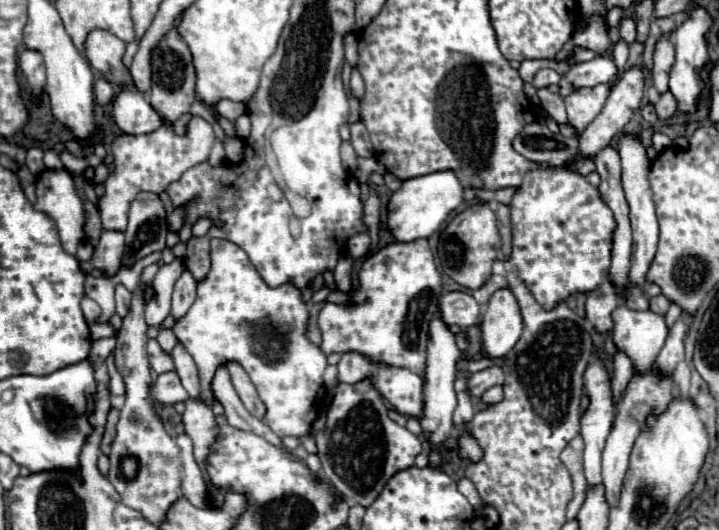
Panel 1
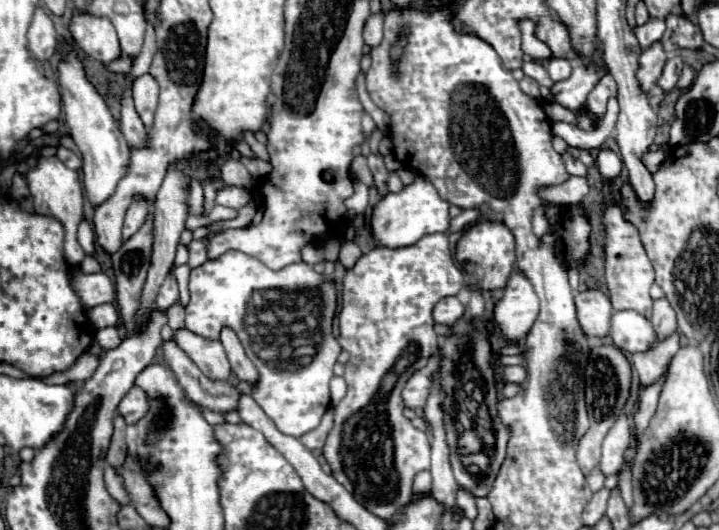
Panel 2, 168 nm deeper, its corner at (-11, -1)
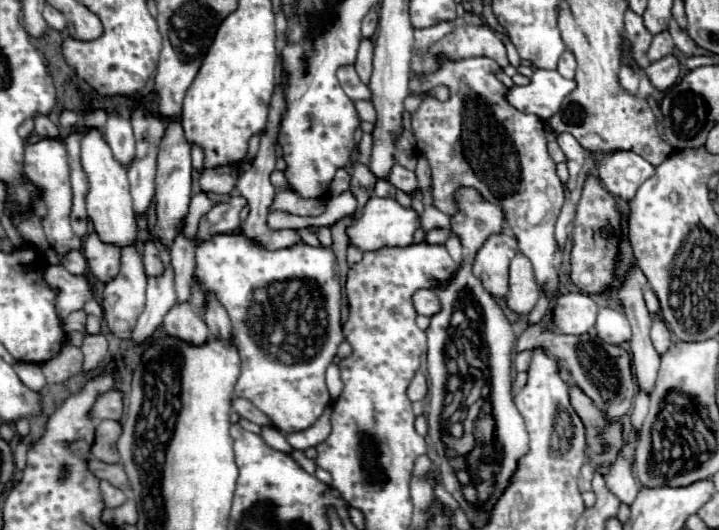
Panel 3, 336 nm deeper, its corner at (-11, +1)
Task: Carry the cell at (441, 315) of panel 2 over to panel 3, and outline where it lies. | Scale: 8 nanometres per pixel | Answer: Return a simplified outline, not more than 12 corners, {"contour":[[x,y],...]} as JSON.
{"contour":[[417,291],[413,303],[419,315],[433,317],[441,311],[433,291]]}

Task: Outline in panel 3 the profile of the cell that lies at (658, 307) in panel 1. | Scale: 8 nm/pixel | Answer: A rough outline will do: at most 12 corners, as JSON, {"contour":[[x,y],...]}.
{"contour":[[651,313],[651,341],[657,353],[671,345],[671,331],[663,313]]}

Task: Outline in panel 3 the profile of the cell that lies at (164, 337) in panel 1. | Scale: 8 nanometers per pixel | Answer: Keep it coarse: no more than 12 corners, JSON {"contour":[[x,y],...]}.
{"contour":[[179,235],[171,245],[177,301],[189,299],[195,243]]}

